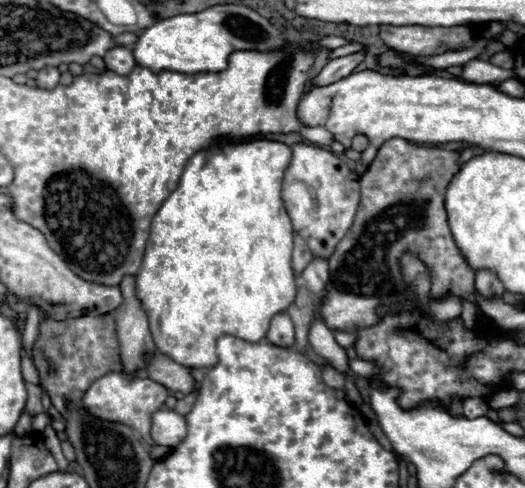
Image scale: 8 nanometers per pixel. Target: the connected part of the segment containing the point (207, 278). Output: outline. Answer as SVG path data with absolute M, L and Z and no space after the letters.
M258 138L258 140L246 140L246 142L222 142L216 144L212 148L196 152L186 168L184 174L180 178L178 188L168 196L168 200L162 204L162 208L158 210L158 214L152 220L152 230L150 230L150 240L148 240L148 248L144 254L144 262L142 268L136 276L136 296L140 300L140 304L144 304L144 312L148 312L148 322L150 322L150 332L154 338L154 344L158 348L158 352L170 356L174 362L188 366L188 368L212 368L218 364L218 354L216 354L216 340L222 334L236 334L236 338L242 338L246 342L260 342L270 326L272 316L284 312L296 298L296 276L292 272L292 238L294 238L294 230L290 224L290 218L284 210L280 192L282 192L282 178L284 172L288 168L288 160L290 160L290 148L286 144L280 142L272 142L266 138Z

